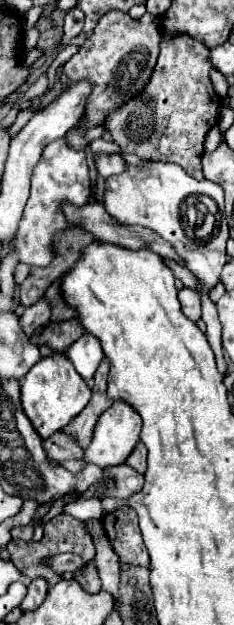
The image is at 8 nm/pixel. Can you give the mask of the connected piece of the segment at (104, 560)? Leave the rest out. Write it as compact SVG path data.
M88 521L86 523L90 533L92 533L92 539L96 543L96 557L94 557L94 565L100 573L100 579L102 579L102 589L108 591L112 597L114 597L114 605L118 607L118 583L120 583L120 561L110 545L110 541L106 539L104 535L104 529L100 523L92 523Z

